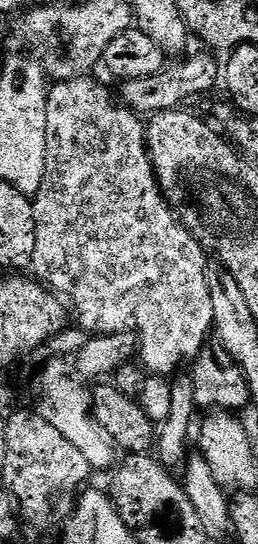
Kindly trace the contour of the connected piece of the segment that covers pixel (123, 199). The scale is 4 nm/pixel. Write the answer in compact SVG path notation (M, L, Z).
M79 77L55 82L47 93L47 159L46 172L39 191L33 196L34 205L34 257L32 271L45 286L68 304L84 330L95 336L110 335L121 331L135 331L138 335L137 358L147 367L151 376L170 377L181 363L189 364L204 350L205 339L212 335L214 325L212 300L209 296L205 269L208 255L198 240L182 226L171 206L162 196L154 162L146 149L146 129L143 120L127 106L119 105L115 96L109 95L94 77Z

